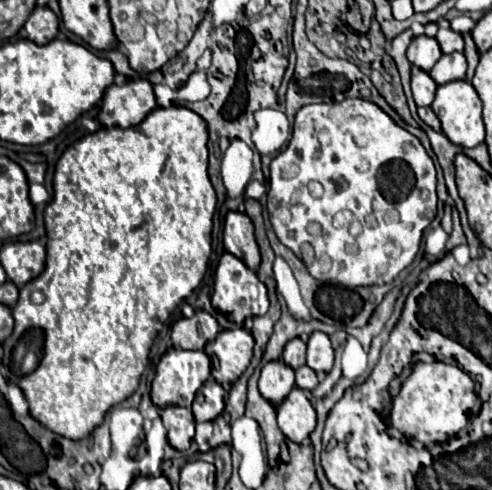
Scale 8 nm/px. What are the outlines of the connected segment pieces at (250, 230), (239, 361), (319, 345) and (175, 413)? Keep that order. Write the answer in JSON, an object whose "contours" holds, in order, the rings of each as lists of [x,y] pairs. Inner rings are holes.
{"contours":[[[[228,212],[224,220],[224,246],[230,254],[240,258],[248,268],[258,270],[260,252],[254,238],[254,226],[246,214]]],[[[244,328],[222,330],[204,350],[212,358],[212,376],[216,382],[232,384],[242,376],[252,360],[254,338]]],[[[312,332],[308,340],[308,356],[306,366],[310,366],[314,372],[330,372],[334,364],[334,350],[330,344],[330,338],[324,332]]],[[[168,406],[160,410],[160,418],[168,430],[168,440],[176,450],[188,450],[194,438],[194,416],[188,408]]]]}

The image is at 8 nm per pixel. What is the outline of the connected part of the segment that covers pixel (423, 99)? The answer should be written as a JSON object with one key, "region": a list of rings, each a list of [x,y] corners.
{"region":[[[412,68],[412,94],[416,106],[430,106],[434,100],[436,82],[430,78],[428,72],[420,68]]]}

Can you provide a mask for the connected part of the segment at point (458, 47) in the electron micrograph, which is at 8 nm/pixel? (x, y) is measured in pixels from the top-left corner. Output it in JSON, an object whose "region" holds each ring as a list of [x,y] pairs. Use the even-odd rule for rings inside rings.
{"region":[[[440,18],[436,24],[438,24],[438,34],[436,34],[436,40],[438,40],[438,44],[440,44],[442,54],[462,52],[462,50],[464,50],[462,36],[450,28],[448,20],[446,20],[446,18]]]}

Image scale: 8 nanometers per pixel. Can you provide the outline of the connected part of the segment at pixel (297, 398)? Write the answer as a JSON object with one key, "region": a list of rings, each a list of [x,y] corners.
{"region":[[[292,388],[276,412],[282,434],[296,444],[302,444],[316,428],[316,412],[306,392],[300,388]]]}

